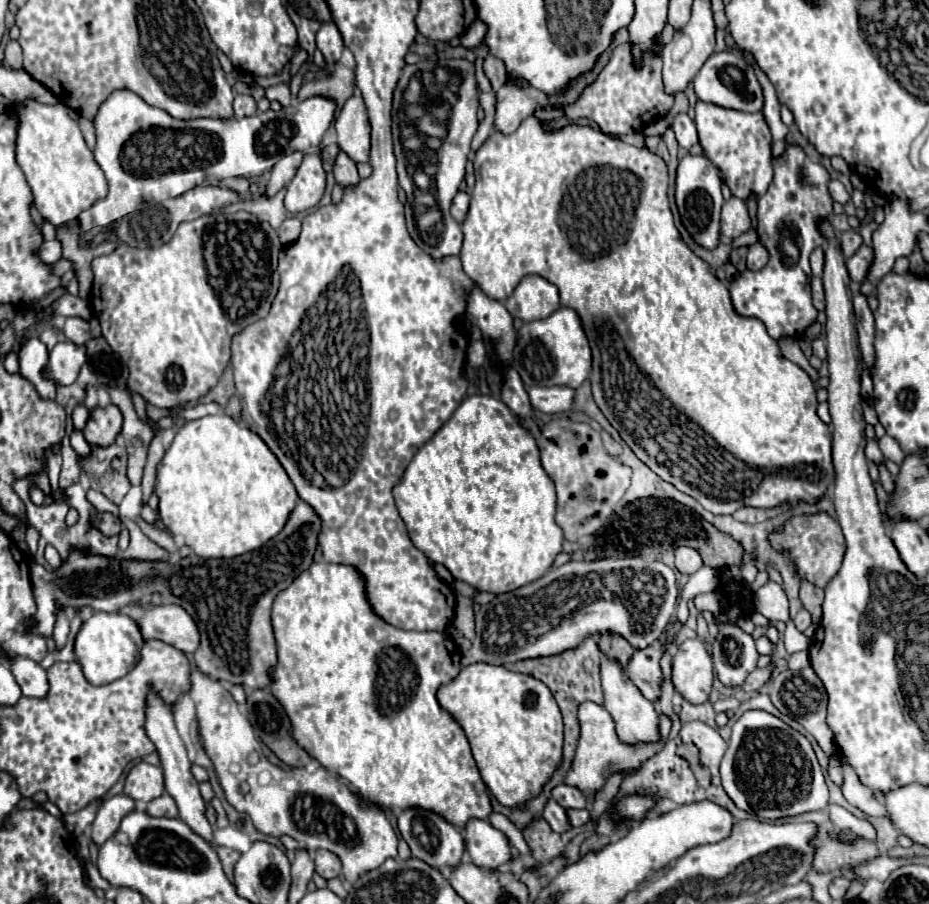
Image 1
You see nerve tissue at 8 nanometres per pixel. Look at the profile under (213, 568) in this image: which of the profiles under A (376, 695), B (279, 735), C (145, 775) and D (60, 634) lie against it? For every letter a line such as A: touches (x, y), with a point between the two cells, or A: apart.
A: touches (271, 621)
B: touches (257, 688)
C: apart
D: touches (54, 621)

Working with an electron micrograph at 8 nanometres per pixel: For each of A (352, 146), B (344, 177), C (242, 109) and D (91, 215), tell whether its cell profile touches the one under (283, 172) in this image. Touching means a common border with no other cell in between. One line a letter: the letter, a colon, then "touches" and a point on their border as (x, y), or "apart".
A: apart
B: apart
C: apart
D: touches (286, 156)

